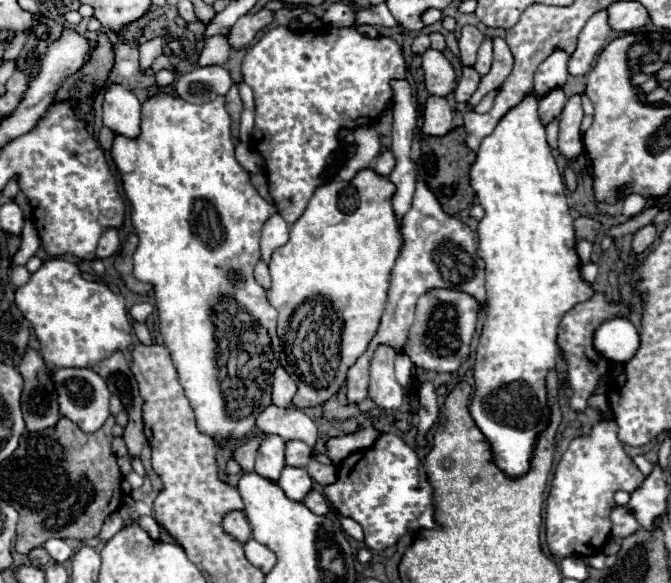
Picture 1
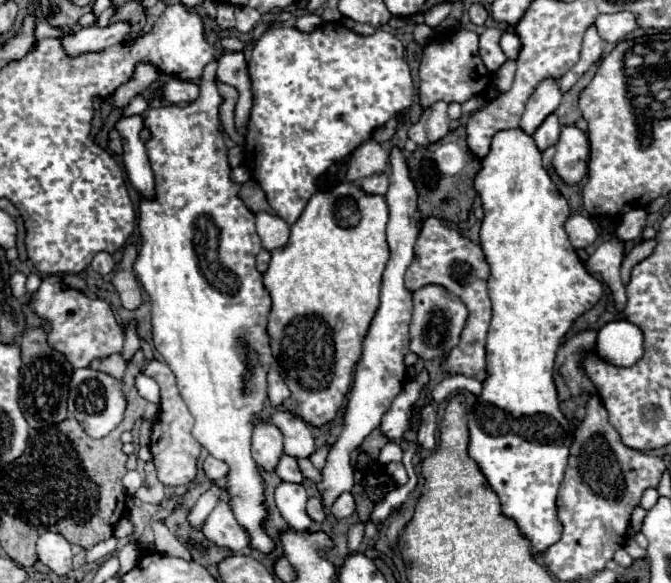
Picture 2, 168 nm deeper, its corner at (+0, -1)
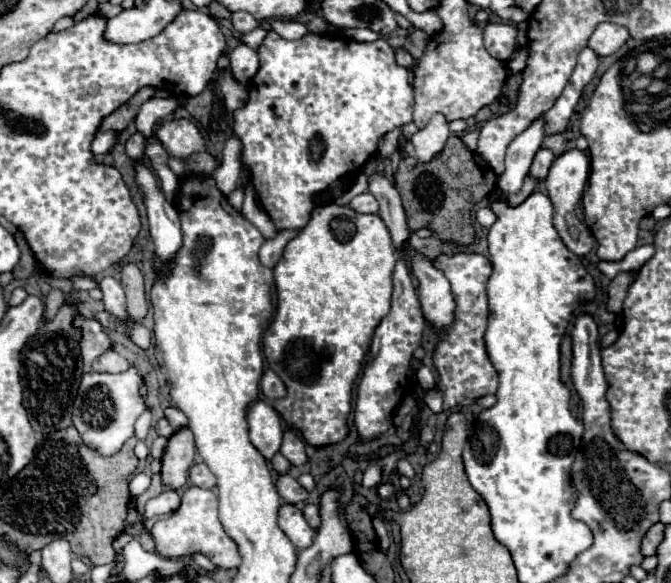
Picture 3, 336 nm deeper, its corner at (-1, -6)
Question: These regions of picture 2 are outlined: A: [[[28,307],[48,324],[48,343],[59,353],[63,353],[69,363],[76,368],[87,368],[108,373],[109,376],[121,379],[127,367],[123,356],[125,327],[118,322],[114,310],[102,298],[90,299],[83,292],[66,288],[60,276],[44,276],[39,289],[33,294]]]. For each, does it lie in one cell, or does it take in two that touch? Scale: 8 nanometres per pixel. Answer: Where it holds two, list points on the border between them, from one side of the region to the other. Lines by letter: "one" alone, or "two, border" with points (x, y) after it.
A: two, border (122, 354), (115, 352), (103, 358), (97, 358), (90, 366)

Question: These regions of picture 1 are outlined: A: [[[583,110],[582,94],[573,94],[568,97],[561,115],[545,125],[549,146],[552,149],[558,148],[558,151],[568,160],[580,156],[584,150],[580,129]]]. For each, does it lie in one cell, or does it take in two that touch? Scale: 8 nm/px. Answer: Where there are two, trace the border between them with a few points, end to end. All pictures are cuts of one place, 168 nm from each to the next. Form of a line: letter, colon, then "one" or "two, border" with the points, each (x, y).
A: two, border (558, 118), (557, 133), (558, 147)

